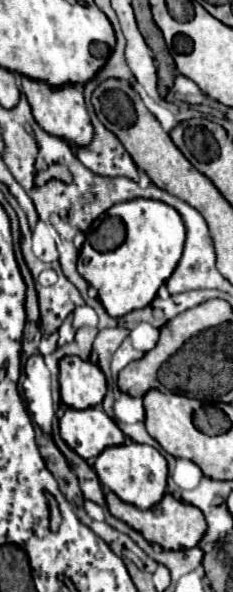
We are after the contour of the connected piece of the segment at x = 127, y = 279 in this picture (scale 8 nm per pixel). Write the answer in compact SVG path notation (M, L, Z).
M133 199L113 205L107 215L119 215L123 219L127 229L125 243L107 253L93 251L93 247L85 243L79 253L77 269L87 283L97 289L105 311L119 319L135 309L147 307L155 299L157 289L171 277L183 253L185 227L181 215L173 207L153 199Z

